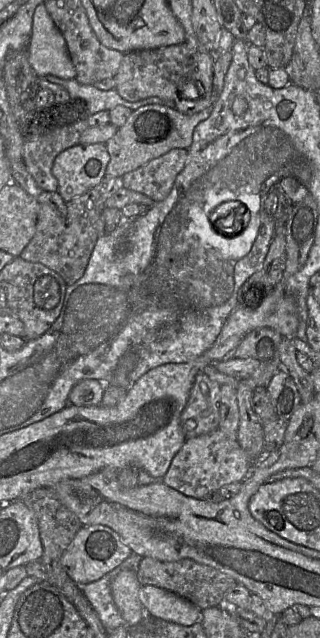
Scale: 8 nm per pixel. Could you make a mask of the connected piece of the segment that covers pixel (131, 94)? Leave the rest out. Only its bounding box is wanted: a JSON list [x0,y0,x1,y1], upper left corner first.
[113,42,197,113]

